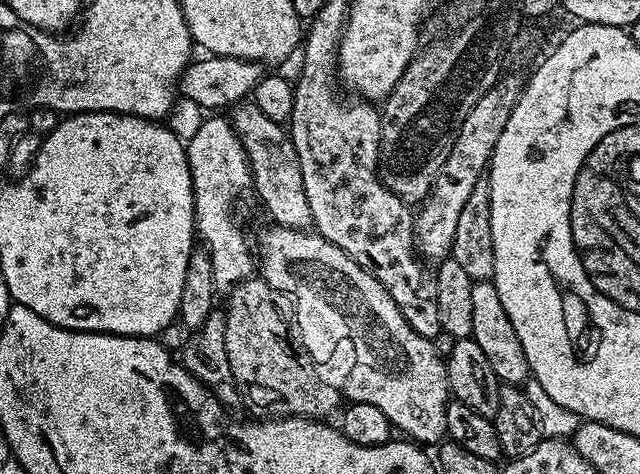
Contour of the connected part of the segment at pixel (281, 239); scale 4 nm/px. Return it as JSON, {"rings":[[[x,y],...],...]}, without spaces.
{"rings":[[[271,226],[263,236],[263,245],[258,245],[257,256],[261,261],[261,278],[269,286],[287,293],[295,305],[295,321],[299,324],[299,339],[311,355],[321,382],[329,382],[339,391],[340,397],[351,402],[369,402],[377,406],[389,418],[392,429],[399,428],[404,437],[420,445],[438,445],[447,435],[445,414],[449,403],[447,365],[444,357],[417,330],[405,322],[401,310],[389,298],[389,294],[345,250],[333,246],[314,230],[280,228]]]}

